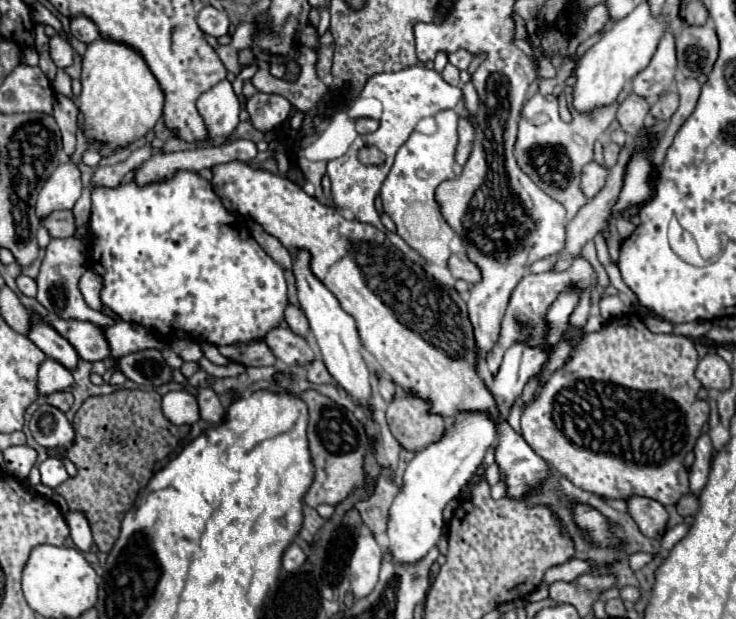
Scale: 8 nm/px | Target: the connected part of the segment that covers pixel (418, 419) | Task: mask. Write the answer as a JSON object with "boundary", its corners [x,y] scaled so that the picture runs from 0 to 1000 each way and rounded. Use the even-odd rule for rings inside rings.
{"boundary":[[[539,635],[539,641],[529,651],[526,683],[534,706],[542,712],[542,719],[558,732],[575,729],[583,716],[591,716],[594,709],[599,709],[599,703],[605,703],[605,680],[596,670],[583,667],[583,651],[556,635],[548,635],[548,638]]]}

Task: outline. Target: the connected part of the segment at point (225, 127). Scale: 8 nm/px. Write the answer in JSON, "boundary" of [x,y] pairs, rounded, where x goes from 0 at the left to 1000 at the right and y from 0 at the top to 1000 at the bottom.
{"boundary":[[[303,128],[268,160],[268,179],[279,195],[284,225],[292,228],[311,221],[319,212],[325,202],[327,170],[314,144],[314,134]]]}

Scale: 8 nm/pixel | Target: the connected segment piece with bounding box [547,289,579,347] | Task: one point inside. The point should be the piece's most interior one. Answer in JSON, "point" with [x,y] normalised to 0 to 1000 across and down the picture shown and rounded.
{"point":[758,511]}

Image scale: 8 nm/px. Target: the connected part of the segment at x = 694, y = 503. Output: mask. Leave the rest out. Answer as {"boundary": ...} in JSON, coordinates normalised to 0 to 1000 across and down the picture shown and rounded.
{"boundary":[[[939,796],[931,800],[931,803],[925,803],[925,809],[920,813],[920,829],[925,835],[942,835],[947,829],[947,822],[950,822],[950,809]]]}

